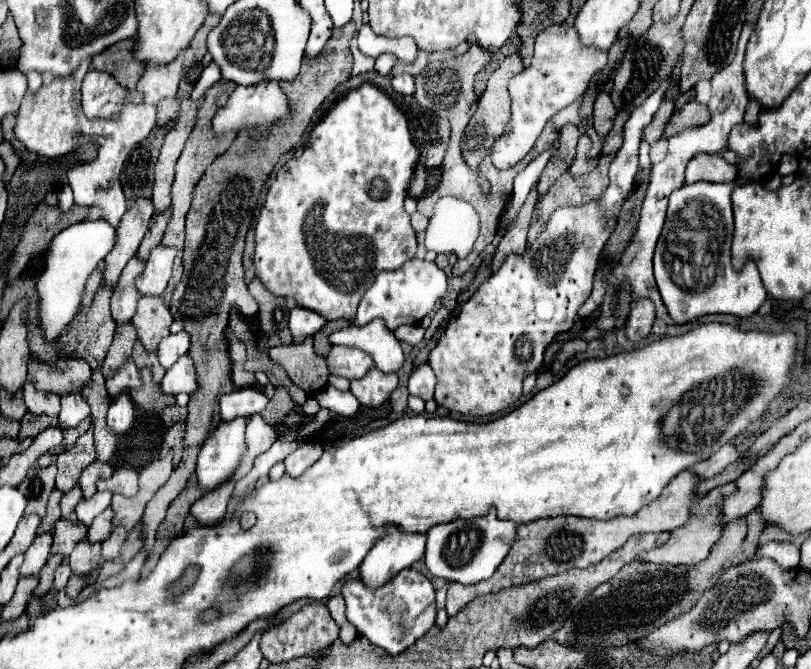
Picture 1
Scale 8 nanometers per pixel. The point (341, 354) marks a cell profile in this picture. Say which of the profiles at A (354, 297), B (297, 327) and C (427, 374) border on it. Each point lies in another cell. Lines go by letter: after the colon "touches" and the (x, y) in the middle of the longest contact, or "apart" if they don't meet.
A: apart
B: apart
C: apart

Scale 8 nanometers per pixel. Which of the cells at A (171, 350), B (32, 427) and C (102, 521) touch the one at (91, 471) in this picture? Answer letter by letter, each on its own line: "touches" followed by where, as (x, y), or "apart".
A: apart
B: apart
C: apart

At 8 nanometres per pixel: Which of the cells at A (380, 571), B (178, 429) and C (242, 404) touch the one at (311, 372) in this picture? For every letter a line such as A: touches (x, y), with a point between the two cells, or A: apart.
A: apart
B: apart
C: apart

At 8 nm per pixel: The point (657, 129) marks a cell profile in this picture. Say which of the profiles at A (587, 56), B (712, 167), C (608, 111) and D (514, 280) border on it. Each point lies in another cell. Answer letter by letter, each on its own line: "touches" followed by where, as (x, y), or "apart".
A: apart
B: apart
C: apart
D: touches (652, 118)

